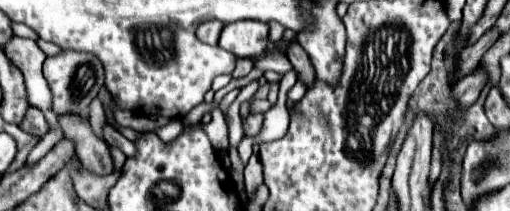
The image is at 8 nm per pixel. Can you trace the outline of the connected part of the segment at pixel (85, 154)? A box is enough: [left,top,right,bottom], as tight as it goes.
[58,115,112,175]

